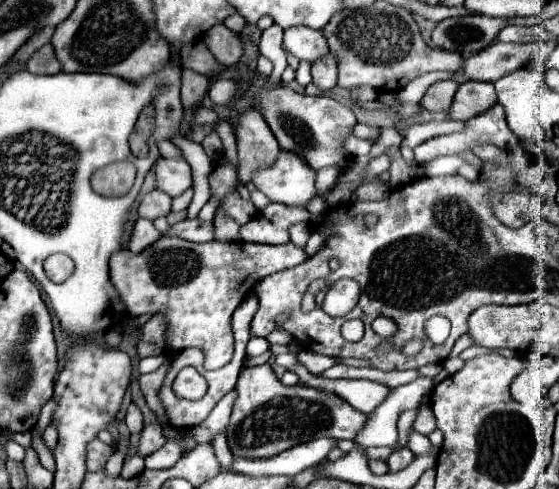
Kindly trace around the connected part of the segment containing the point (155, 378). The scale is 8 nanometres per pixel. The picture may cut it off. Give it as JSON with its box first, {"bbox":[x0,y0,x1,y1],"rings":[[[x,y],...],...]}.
{"bbox":[140,361,170,421],"rings":[[[166,361],[160,369],[156,369],[154,373],[148,373],[148,375],[140,375],[140,389],[142,389],[142,395],[144,395],[144,399],[146,399],[146,403],[148,403],[148,407],[152,409],[152,411],[156,411],[164,421],[166,421],[166,415],[162,413],[162,405],[160,405],[160,401],[158,401],[158,385],[162,383],[162,377],[166,375],[166,369],[170,367],[170,361]]]}

